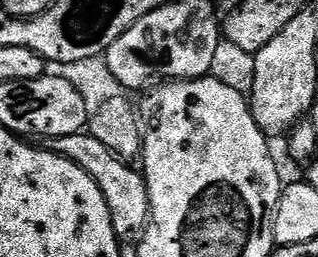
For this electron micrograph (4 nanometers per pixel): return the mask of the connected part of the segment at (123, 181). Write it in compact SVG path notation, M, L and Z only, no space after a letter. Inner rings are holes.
M88 133L46 139L43 147L64 159L75 161L75 165L79 165L79 169L83 169L83 173L87 173L87 177L91 177L95 185L99 185L99 193L103 193L103 201L107 201L111 225L118 240L133 241L140 236L149 224L149 194L144 174L138 168L136 171L132 162L120 159L115 153L111 153L111 149L107 149L107 145L95 141L95 137Z

